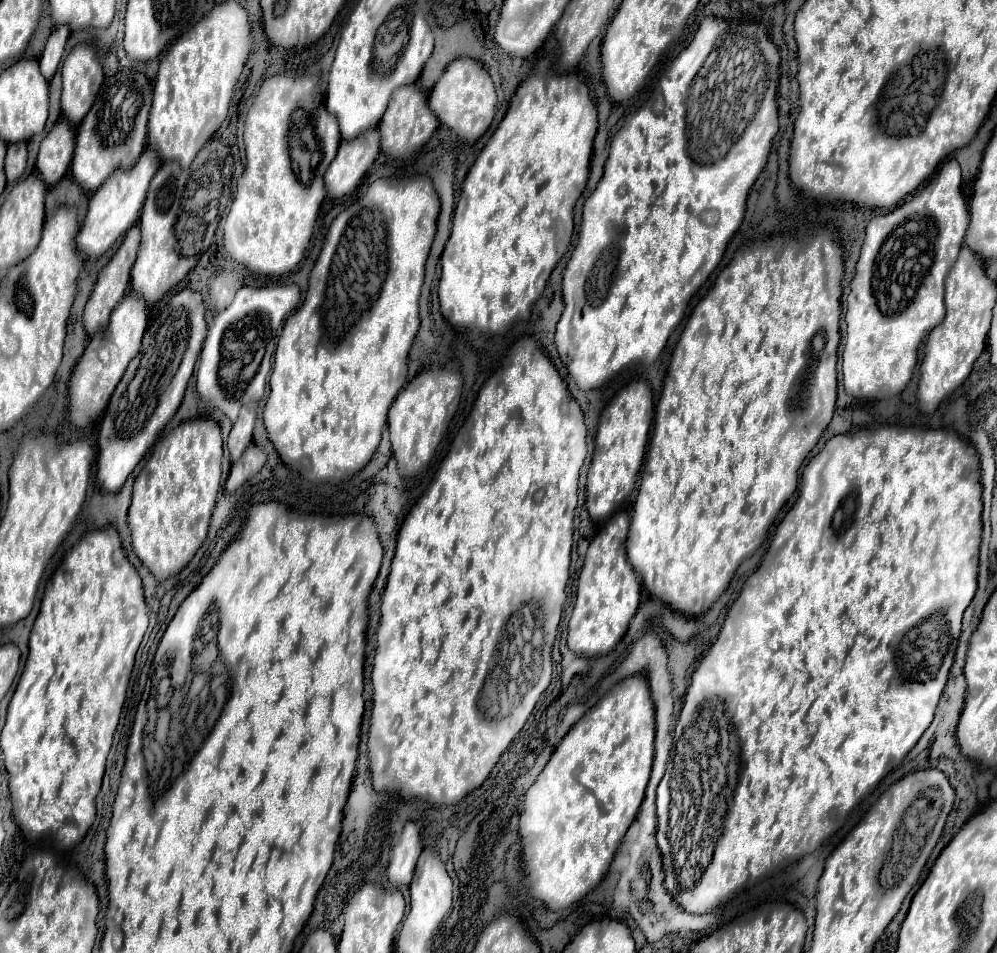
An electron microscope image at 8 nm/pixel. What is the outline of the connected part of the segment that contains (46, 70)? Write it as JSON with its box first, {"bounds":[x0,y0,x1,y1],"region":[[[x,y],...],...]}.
{"bounds":[39,25,69,81],"region":[[[61,25],[57,29],[53,29],[53,33],[49,35],[49,41],[45,45],[45,51],[39,59],[39,65],[41,65],[41,73],[47,77],[47,81],[53,79],[59,63],[61,63],[61,57],[63,57],[63,51],[65,51],[65,43],[67,43],[67,37],[69,37],[69,27],[67,25]]]}

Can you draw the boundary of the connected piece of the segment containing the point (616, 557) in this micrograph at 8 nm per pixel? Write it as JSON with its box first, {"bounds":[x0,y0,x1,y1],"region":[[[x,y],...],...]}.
{"bounds":[567,511,641,657],"region":[[[625,511],[615,513],[589,545],[577,583],[577,601],[569,619],[569,637],[567,637],[569,649],[577,655],[597,657],[611,653],[613,647],[625,635],[629,621],[639,607],[641,585],[625,555],[629,521],[631,521],[629,513]]]}

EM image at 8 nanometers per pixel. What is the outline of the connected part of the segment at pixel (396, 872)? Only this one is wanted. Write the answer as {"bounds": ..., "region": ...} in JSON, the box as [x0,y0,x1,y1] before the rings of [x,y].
{"bounds":[387,821,423,885],"region":[[[409,821],[401,833],[401,839],[393,847],[391,861],[387,867],[387,879],[391,885],[409,885],[413,879],[415,863],[423,851],[423,843],[419,837],[419,829],[413,821]]]}

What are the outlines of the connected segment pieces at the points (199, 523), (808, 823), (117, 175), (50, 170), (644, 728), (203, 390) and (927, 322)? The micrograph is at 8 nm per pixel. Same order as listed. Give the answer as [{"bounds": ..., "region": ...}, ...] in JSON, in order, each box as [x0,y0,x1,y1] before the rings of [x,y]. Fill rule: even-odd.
[{"bounds":[129,419,221,581],"region":[[[211,419],[185,421],[155,443],[151,459],[147,459],[141,473],[137,475],[133,483],[133,501],[129,507],[131,543],[135,555],[153,573],[157,581],[165,581],[167,577],[177,575],[183,567],[187,567],[187,563],[195,557],[197,549],[203,545],[209,531],[213,507],[217,503],[217,493],[221,487],[221,457],[221,427]]]},{"bounds":[673,425,981,913],"region":[[[883,425],[877,429],[863,429],[857,433],[835,435],[827,445],[807,463],[801,477],[799,499],[777,525],[775,537],[765,553],[761,565],[753,575],[749,575],[741,595],[733,603],[727,619],[721,627],[717,641],[701,659],[699,667],[691,677],[691,685],[685,695],[683,705],[701,705],[711,697],[719,697],[729,705],[731,719],[737,727],[741,747],[741,775],[733,797],[733,807],[729,817],[725,817],[725,829],[705,877],[685,893],[673,897],[689,913],[709,913],[715,907],[727,903],[735,891],[749,879],[749,861],[759,855],[773,855],[777,865],[785,859],[801,859],[821,847],[821,843],[833,833],[835,819],[849,815],[851,809],[871,793],[877,783],[895,769],[905,755],[917,745],[919,737],[931,725],[939,697],[945,689],[949,669],[953,665],[953,655],[957,641],[899,641],[903,631],[921,625],[927,617],[935,613],[949,613],[959,609],[959,625],[955,623],[955,637],[961,633],[961,617],[977,591],[977,563],[981,545],[981,471],[975,447],[967,445],[953,429],[917,429],[917,427],[897,427]]]},{"bounds":[77,147,161,259],"region":[[[147,147],[145,153],[135,163],[135,167],[131,167],[127,171],[115,171],[105,181],[105,185],[101,185],[101,189],[97,189],[97,193],[89,201],[89,209],[87,209],[85,221],[81,225],[81,231],[77,233],[77,251],[83,257],[99,259],[131,225],[137,223],[147,189],[149,189],[149,181],[153,179],[159,165],[161,165],[161,161],[159,161],[157,153]]]},{"bounds":[37,119,75,187],"region":[[[59,119],[57,125],[49,131],[49,135],[41,141],[37,171],[49,187],[53,187],[65,175],[69,161],[73,159],[73,145],[75,131],[69,127],[65,119]]]},{"bounds":[519,675,655,911],"region":[[[641,675],[627,677],[569,729],[553,751],[545,769],[539,773],[537,781],[525,793],[523,811],[519,815],[525,875],[531,895],[543,901],[549,911],[565,909],[583,899],[609,871],[613,855],[645,797],[653,763],[653,741],[655,709],[649,695],[649,685]]]},{"bounds":[197,285,301,423],"region":[[[277,285],[277,287],[241,287],[233,303],[215,315],[209,325],[209,333],[203,343],[197,371],[197,391],[199,395],[225,413],[233,423],[241,407],[249,401],[259,401],[265,395],[267,377],[271,373],[271,361],[275,355],[277,335],[283,321],[299,305],[301,291],[297,285]]]},{"bounds":[843,159,969,399],"region":[[[957,159],[947,161],[929,183],[917,191],[899,209],[877,215],[865,229],[865,241],[857,261],[857,271],[851,281],[847,297],[847,341],[843,349],[843,385],[845,391],[861,399],[885,399],[899,395],[917,363],[917,349],[921,341],[937,327],[945,317],[943,291],[945,277],[953,267],[963,237],[969,225],[969,211],[961,195],[961,167]]]}]

